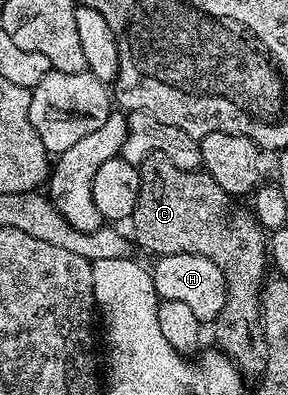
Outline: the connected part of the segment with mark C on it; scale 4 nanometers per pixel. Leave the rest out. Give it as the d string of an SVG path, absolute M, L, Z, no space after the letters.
M151 153L138 168L138 203L130 218L130 226L136 232L135 244L151 255L206 255L206 259L218 263L226 279L228 298L214 322L220 344L217 346L240 366L245 378L263 377L266 339L260 318L260 288L270 269L265 230L247 208L232 209L233 198L205 171L174 167L161 153Z

